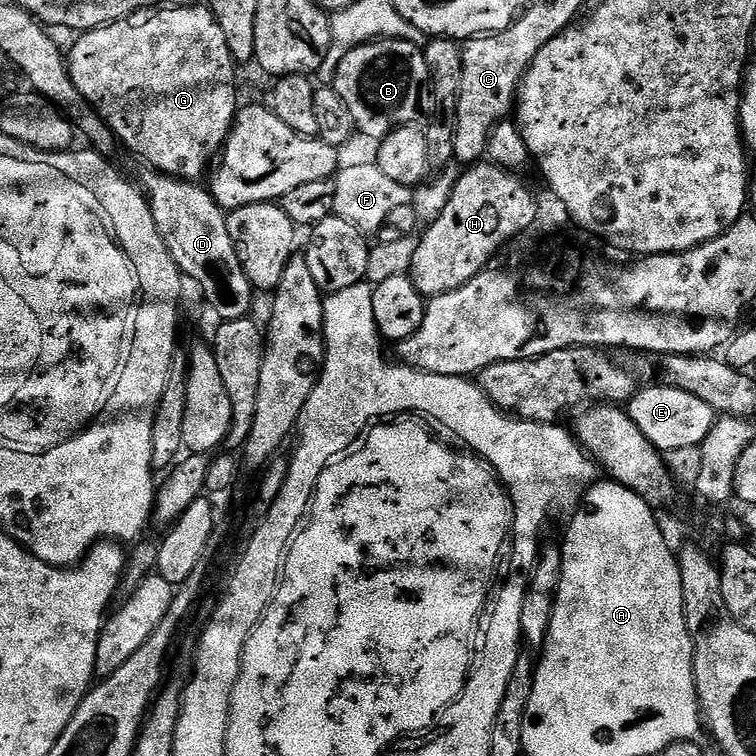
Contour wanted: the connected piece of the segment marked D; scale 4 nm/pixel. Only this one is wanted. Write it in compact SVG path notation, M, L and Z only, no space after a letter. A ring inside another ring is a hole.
M155 170L145 171L142 191L148 197L148 205L154 214L154 226L170 250L170 258L202 286L203 303L218 310L223 321L242 320L252 308L254 289L242 270L242 262L230 242L230 230L225 209L218 206L203 183L191 180L177 180Z

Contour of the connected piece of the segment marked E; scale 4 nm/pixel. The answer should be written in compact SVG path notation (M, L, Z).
M659 382L653 388L641 387L631 400L627 401L628 417L646 434L646 438L662 454L682 450L683 448L699 448L700 443L710 434L715 426L718 414L702 398L694 398L694 394L686 394L686 390L674 390Z

